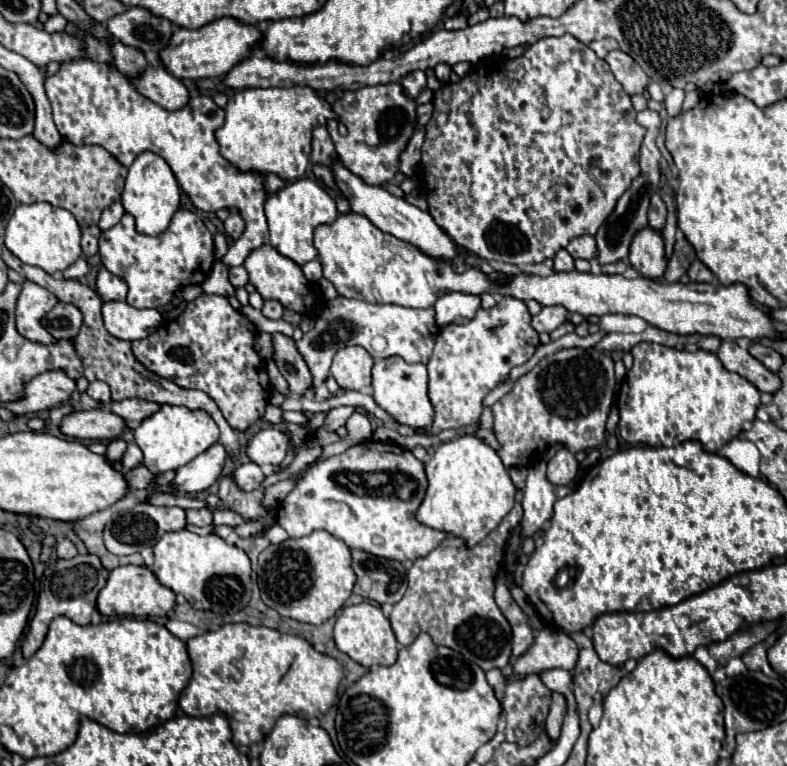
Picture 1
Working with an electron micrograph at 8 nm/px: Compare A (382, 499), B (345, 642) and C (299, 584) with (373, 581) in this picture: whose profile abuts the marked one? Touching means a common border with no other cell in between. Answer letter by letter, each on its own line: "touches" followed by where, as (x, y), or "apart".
A: touches (378, 556)
B: touches (372, 602)
C: touches (353, 571)

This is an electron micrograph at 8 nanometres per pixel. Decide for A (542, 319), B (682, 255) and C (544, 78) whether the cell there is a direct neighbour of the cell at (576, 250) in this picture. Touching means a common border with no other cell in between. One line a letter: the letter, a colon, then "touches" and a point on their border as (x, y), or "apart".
A: apart
B: apart
C: touches (578, 236)

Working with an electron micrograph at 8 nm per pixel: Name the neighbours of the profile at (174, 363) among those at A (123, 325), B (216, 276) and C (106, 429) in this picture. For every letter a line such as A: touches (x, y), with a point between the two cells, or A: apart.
A: touches (149, 334)
B: touches (218, 294)
C: apart

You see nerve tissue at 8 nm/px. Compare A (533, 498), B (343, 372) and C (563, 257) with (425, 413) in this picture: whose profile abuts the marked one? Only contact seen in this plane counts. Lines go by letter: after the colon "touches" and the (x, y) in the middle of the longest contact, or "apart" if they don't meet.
A: apart
B: touches (371, 374)
C: apart

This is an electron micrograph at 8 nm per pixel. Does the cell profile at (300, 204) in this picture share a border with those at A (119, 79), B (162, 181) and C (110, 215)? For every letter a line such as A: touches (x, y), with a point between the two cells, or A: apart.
A: touches (266, 219)
B: apart
C: apart

